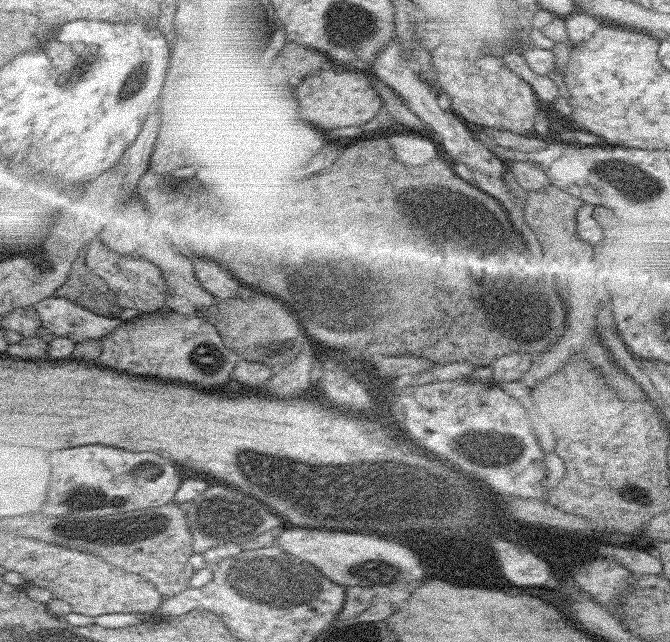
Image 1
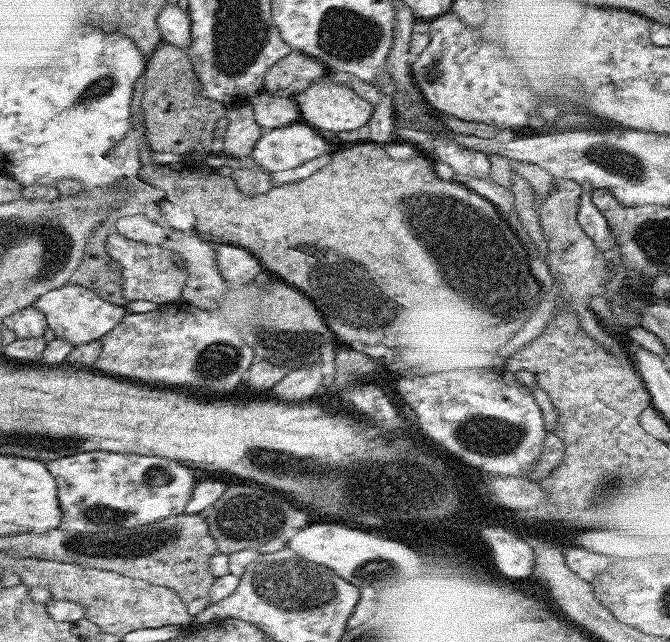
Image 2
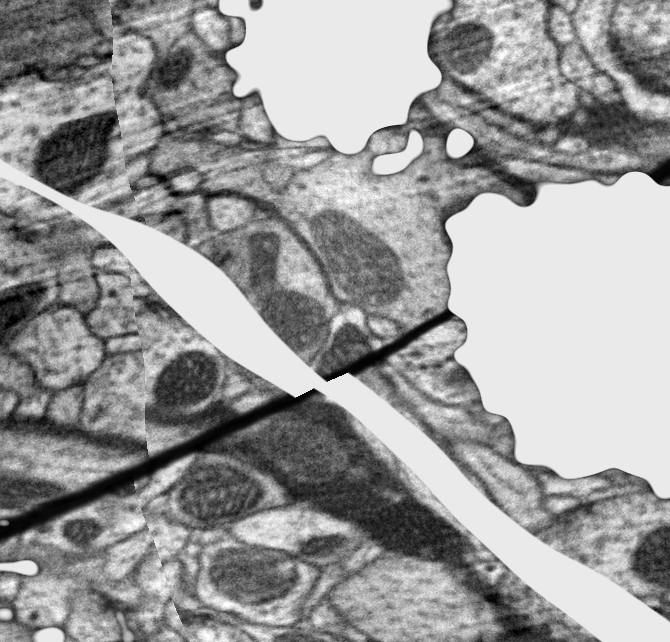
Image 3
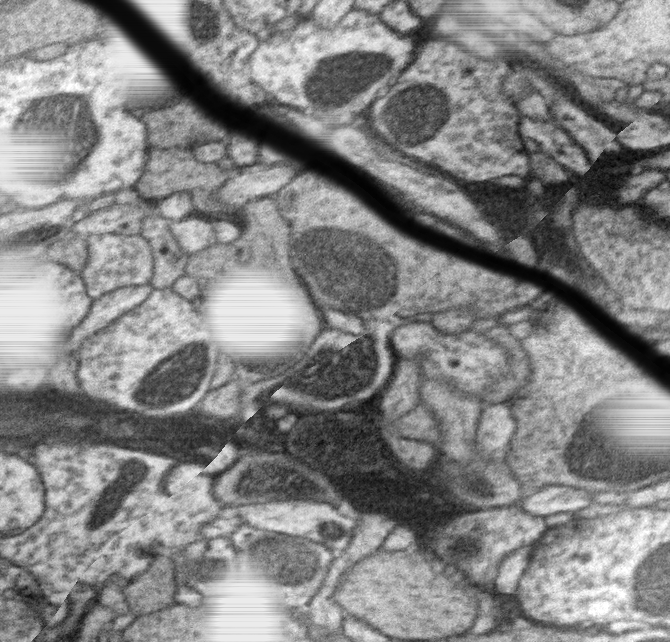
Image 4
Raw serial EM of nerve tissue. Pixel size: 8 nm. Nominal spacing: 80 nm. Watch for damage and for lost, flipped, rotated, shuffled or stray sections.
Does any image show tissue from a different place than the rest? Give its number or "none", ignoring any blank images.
none

